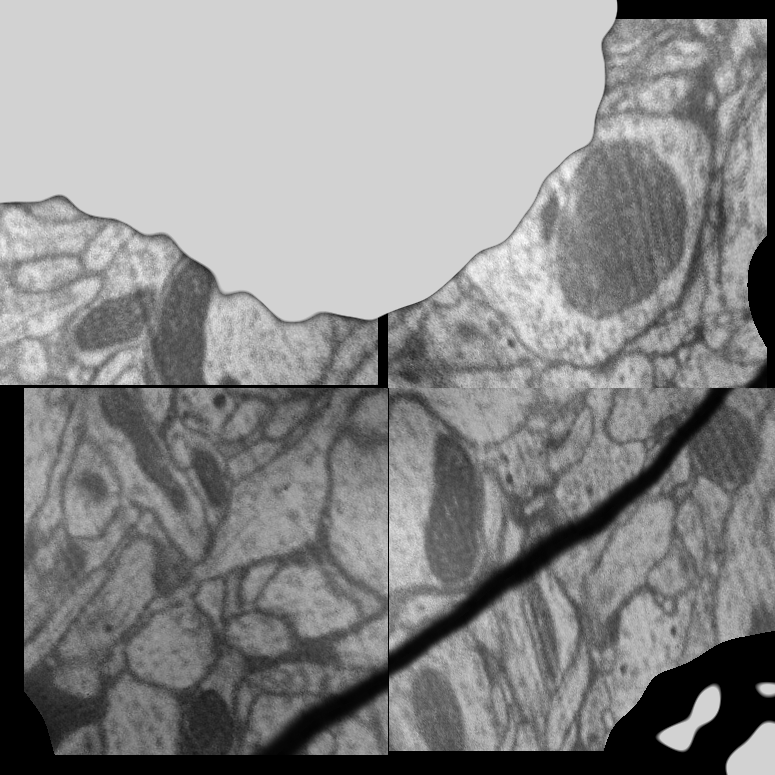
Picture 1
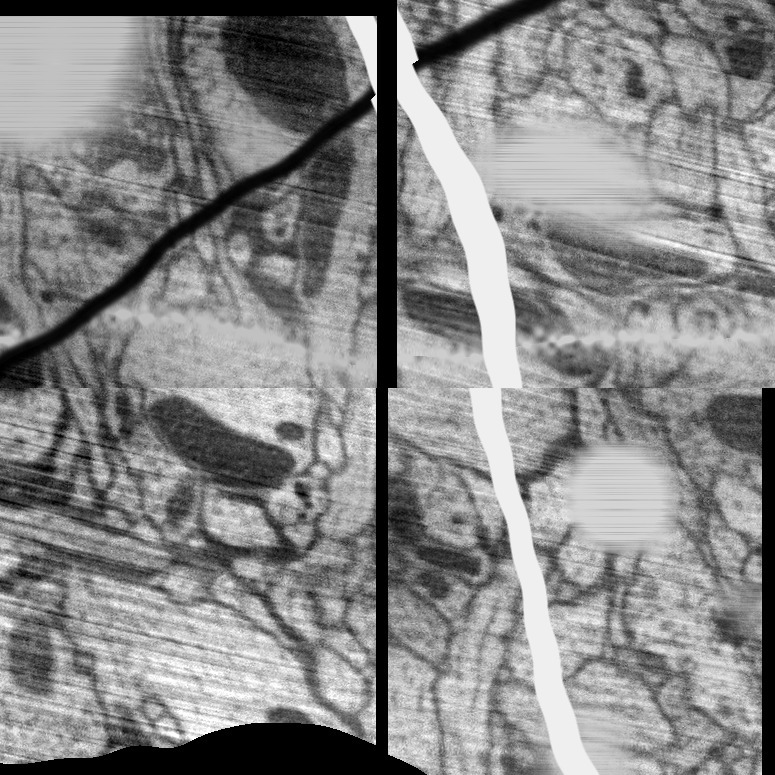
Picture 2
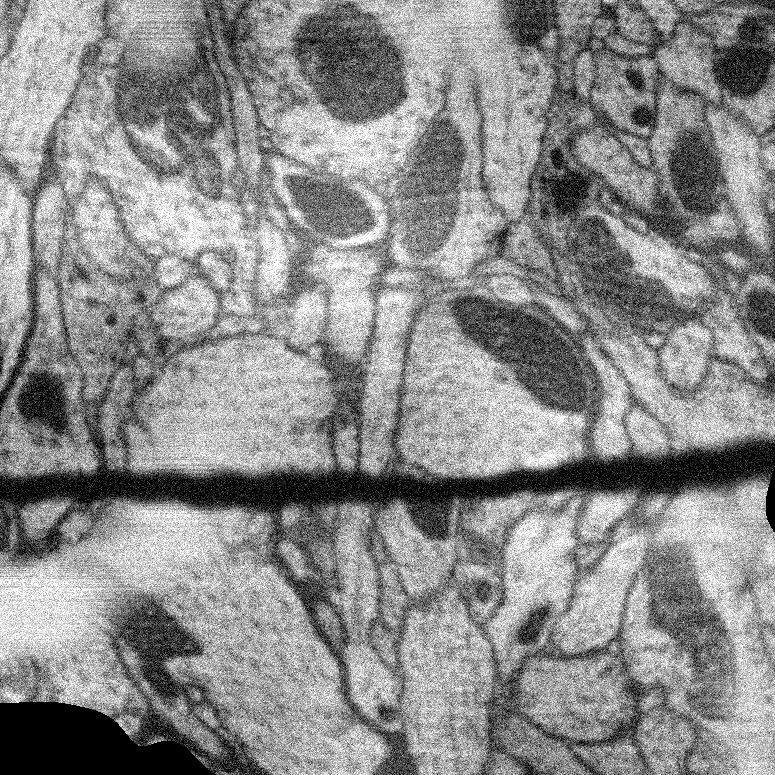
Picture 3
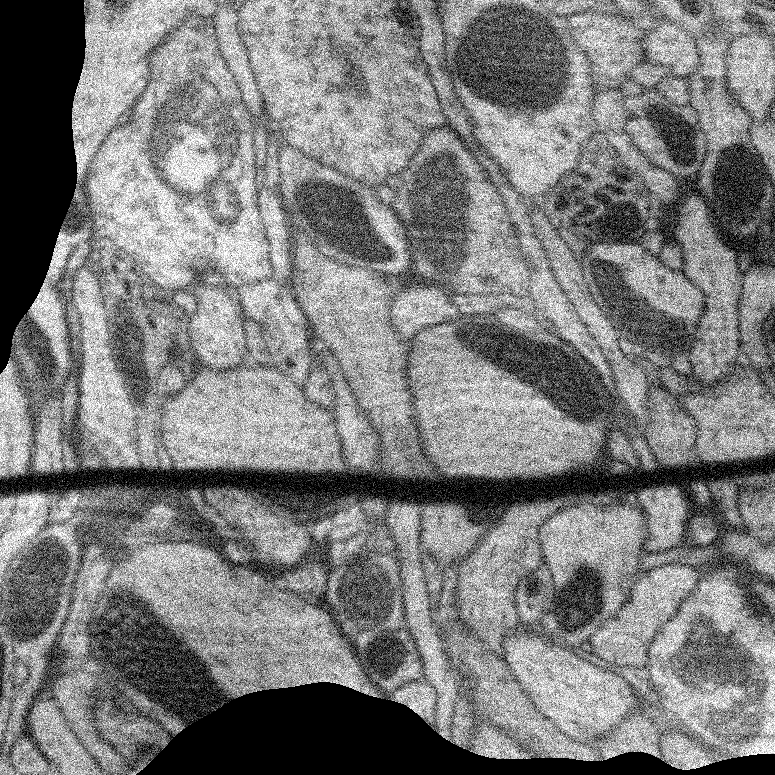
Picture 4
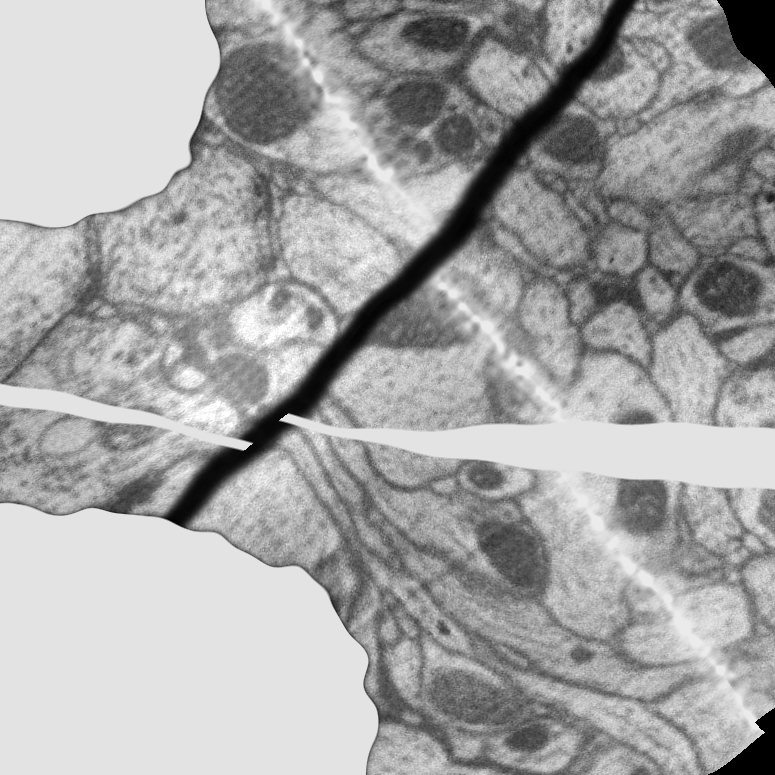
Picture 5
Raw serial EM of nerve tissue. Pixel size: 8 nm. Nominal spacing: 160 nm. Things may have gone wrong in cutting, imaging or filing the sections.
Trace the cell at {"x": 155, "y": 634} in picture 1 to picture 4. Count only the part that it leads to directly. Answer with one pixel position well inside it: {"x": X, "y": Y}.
{"x": 625, "y": 642}

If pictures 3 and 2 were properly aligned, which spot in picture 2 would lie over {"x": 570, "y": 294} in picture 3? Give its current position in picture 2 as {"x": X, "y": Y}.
{"x": 537, "y": 260}

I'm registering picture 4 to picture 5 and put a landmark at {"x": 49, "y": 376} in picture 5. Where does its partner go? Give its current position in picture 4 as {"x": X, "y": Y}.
{"x": 185, "y": 93}

